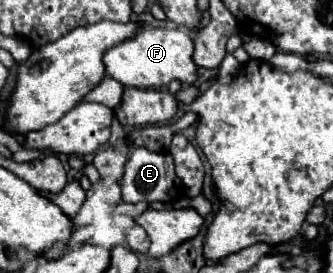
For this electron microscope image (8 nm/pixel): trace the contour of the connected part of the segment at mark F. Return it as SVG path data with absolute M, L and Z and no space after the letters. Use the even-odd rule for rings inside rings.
M142 27L134 37L114 45L102 57L106 75L126 87L164 87L172 79L180 79L190 85L196 79L196 65L192 61L194 43L190 31L166 29L166 27Z

